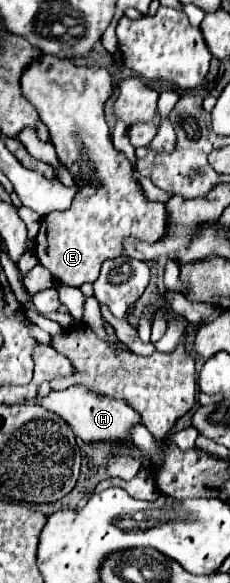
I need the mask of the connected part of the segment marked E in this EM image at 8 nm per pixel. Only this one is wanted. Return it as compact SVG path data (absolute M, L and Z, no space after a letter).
M44 56L42 62L30 64L22 76L22 92L32 102L32 106L38 110L42 122L48 126L52 144L56 148L56 154L60 162L68 168L68 172L74 176L74 184L78 186L78 192L72 200L72 206L66 212L52 212L40 222L40 232L36 236L36 254L44 268L50 270L50 274L68 286L80 286L84 282L96 282L100 274L100 266L108 258L120 256L120 242L126 236L134 236L138 240L146 242L158 242L168 234L168 210L164 202L152 202L146 198L144 190L138 184L138 178L134 176L136 170L132 162L120 154L112 140L110 140L110 128L104 120L104 104L114 92L114 80L112 72L118 70L120 64L116 62L112 68L108 66L74 66L72 60L60 60L56 56Z

